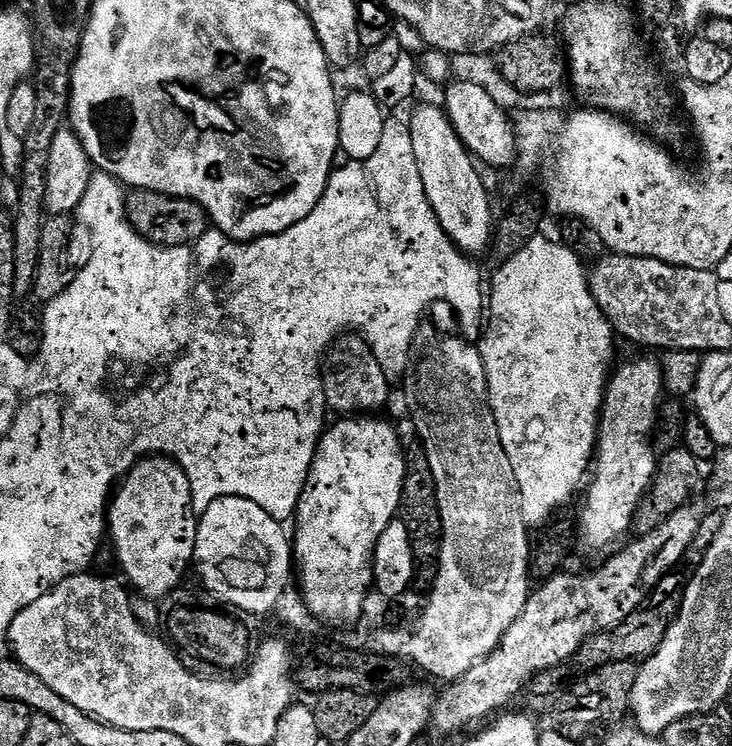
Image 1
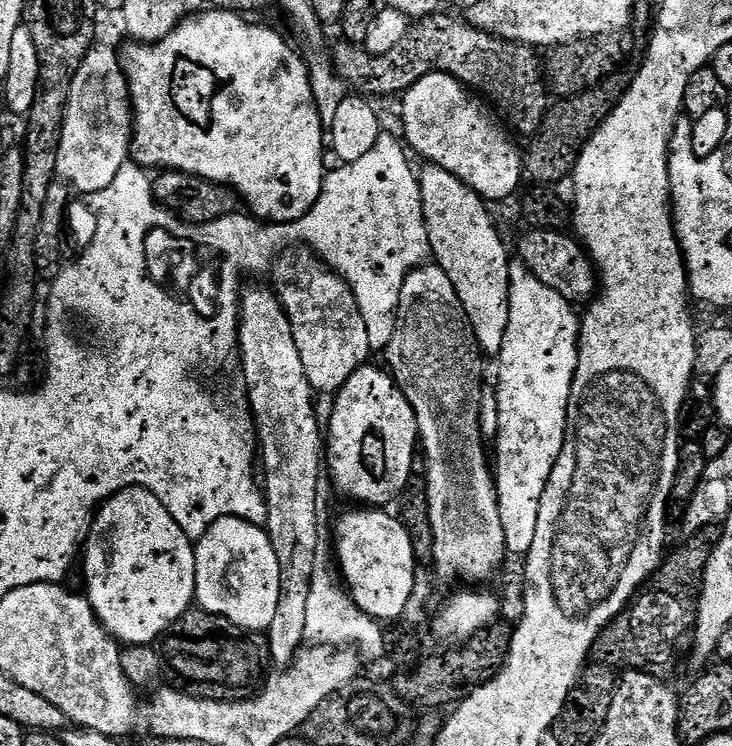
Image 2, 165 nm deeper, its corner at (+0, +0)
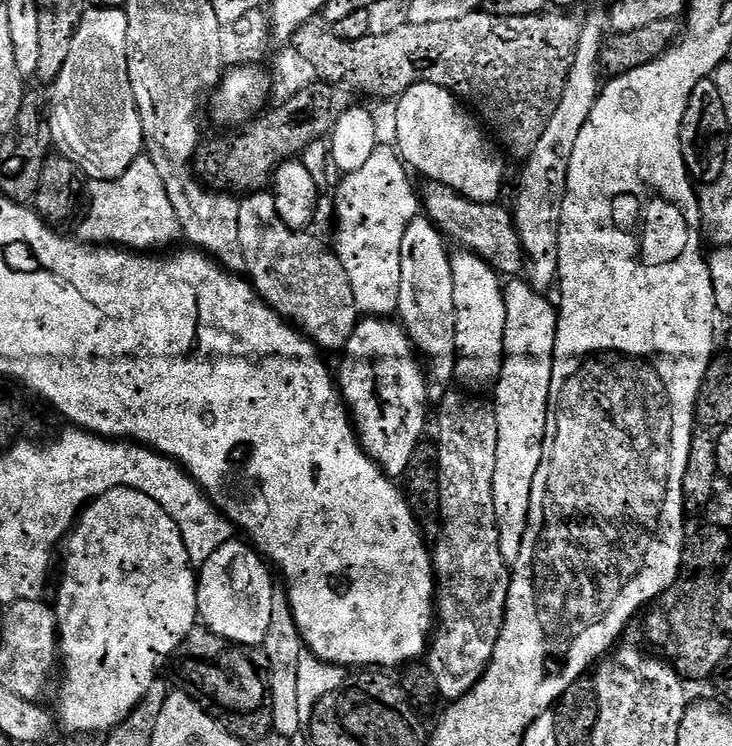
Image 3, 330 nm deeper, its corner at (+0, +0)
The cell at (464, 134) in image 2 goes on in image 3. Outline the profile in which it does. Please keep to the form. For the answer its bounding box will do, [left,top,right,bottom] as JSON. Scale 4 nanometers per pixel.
[394,84,505,204]

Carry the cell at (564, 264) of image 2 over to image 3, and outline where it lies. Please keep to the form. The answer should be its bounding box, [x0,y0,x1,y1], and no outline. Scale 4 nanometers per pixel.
[422,180,526,278]

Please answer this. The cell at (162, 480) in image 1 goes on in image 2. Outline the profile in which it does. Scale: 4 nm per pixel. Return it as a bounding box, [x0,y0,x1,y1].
[82,488,196,646]

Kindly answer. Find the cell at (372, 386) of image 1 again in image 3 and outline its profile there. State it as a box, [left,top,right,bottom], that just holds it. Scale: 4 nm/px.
[238,190,358,353]

